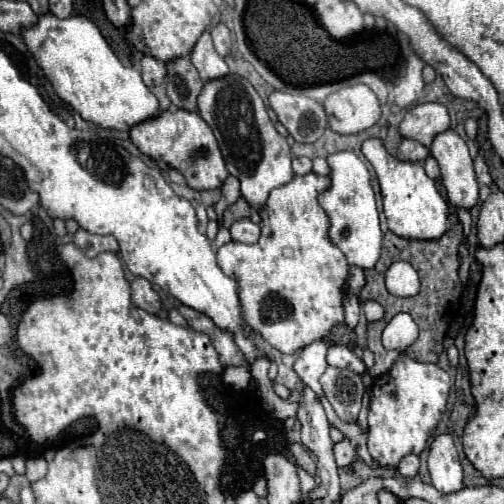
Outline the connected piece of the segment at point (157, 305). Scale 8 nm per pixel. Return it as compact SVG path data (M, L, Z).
M135 278L131 282L131 302L151 314L157 314L161 310L161 302L157 292L153 290L151 282L147 282L145 278Z

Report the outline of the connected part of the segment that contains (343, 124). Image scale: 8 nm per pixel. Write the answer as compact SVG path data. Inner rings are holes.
M355 84L331 94L323 102L323 108L327 112L329 128L337 134L363 132L381 116L379 100L365 84Z

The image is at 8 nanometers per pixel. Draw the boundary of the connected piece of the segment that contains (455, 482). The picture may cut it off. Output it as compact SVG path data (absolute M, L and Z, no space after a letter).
M451 434L435 436L429 448L427 466L431 474L431 484L437 490L449 494L463 488L463 468L461 468Z

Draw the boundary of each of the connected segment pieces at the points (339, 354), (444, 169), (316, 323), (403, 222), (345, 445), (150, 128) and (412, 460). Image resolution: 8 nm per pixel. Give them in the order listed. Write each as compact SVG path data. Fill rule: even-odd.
M329 346L327 352L327 364L335 368L349 368L357 374L365 372L365 364L361 358L357 358L347 346Z
M445 130L433 138L431 156L439 162L441 178L451 204L459 208L475 206L479 198L479 186L465 140L457 132Z
M315 172L295 176L289 184L273 190L267 204L259 210L259 242L241 244L231 240L217 250L217 262L221 264L223 272L227 276L233 276L239 284L239 298L243 304L245 322L283 354L293 354L297 350L303 350L311 342L325 338L335 324L341 324L345 320L343 300L347 292L349 264L343 252L329 240L329 216L317 200L329 186L329 176L319 176Z
M377 138L365 140L365 158L373 164L383 196L383 210L387 216L387 226L393 234L407 240L439 240L447 232L447 202L439 194L435 182L425 174L425 168L417 162L403 162L387 154L383 142Z
M343 440L341 444L335 444L335 460L337 466L353 472L353 462L355 462L355 448L349 444L349 440Z
M165 110L157 116L133 126L129 130L131 142L141 150L141 154L149 158L161 158L171 168L181 172L187 180L187 186L193 190L213 190L219 188L229 172L225 168L221 150L217 146L217 140L211 132L211 128L201 120L197 112L191 110Z
M407 454L407 456L399 462L397 470L399 470L399 474L401 474L401 476L413 478L413 476L417 474L417 470L419 470L419 458L417 458L415 454Z

